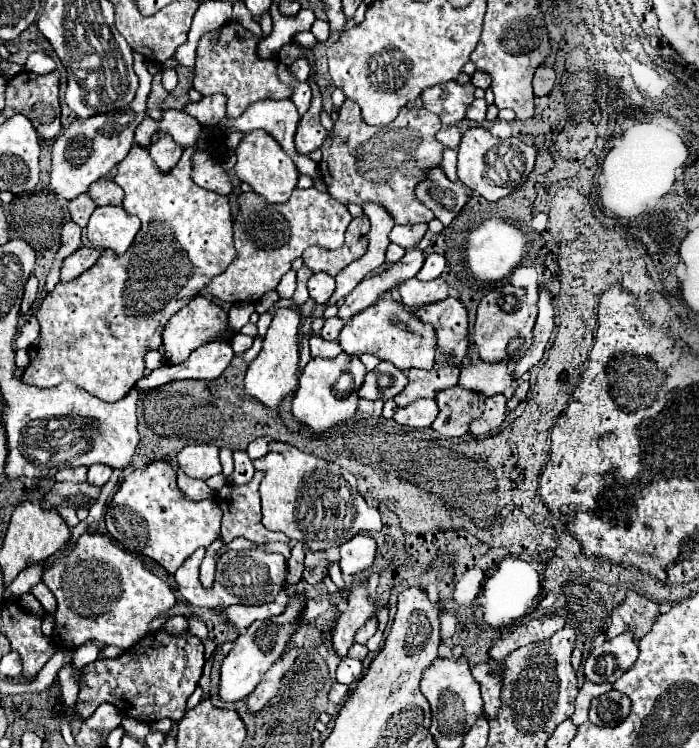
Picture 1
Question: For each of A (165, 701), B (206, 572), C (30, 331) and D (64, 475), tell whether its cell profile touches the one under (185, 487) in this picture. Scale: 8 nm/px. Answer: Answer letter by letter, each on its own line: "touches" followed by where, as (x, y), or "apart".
A: apart
B: apart
C: apart
D: apart

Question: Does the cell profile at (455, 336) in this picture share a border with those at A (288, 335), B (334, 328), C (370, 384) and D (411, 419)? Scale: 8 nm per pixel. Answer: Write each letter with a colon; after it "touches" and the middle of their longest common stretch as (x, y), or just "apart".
A: apart
B: apart
C: touches (405, 386)
D: touches (416, 401)

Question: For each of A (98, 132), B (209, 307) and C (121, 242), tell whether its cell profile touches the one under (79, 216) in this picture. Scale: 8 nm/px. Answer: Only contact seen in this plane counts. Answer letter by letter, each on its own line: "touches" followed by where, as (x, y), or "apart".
A: touches (78, 195)
B: apart
C: touches (89, 217)

